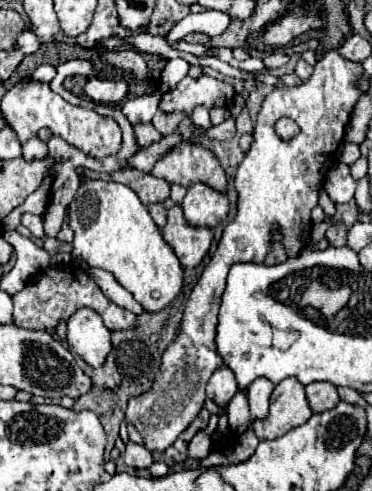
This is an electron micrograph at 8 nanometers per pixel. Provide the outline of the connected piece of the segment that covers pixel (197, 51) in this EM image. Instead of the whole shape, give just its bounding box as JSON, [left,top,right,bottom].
[171,41,208,57]

